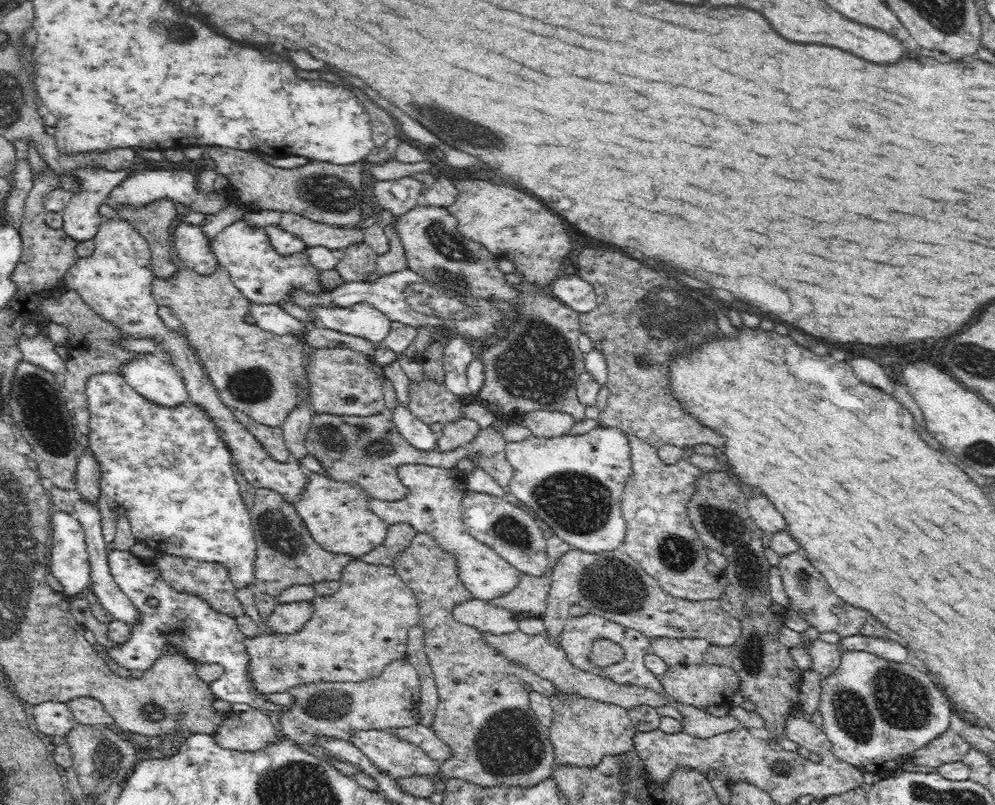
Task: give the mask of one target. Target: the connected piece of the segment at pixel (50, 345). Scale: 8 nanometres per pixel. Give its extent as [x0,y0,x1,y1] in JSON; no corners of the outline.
[20,335,62,376]

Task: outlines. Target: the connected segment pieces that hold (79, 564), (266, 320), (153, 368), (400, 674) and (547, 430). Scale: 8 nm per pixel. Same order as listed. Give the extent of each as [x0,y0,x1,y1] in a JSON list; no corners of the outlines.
[[50,511,90,598],[249,301,303,335],[119,355,189,408],[280,661,421,744],[515,410,575,438]]

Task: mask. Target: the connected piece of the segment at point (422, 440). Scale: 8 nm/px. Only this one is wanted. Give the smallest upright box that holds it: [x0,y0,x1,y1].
[390,403,439,451]

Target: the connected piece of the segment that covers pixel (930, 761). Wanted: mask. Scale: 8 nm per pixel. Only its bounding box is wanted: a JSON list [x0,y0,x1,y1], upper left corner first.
[910,729,971,769]

